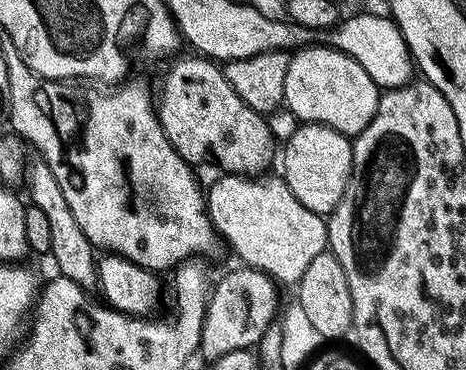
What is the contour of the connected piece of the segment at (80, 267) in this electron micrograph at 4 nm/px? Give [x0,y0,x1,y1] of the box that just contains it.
[25,159,97,289]

